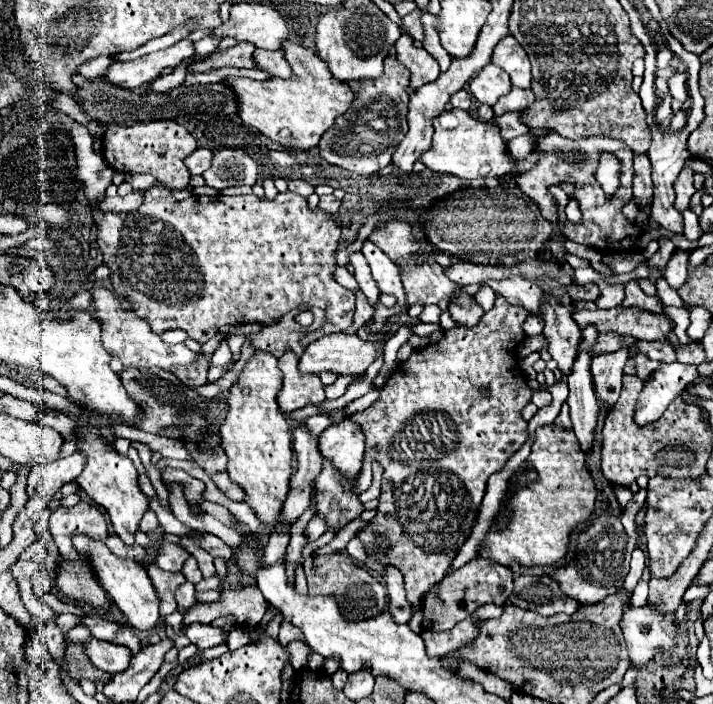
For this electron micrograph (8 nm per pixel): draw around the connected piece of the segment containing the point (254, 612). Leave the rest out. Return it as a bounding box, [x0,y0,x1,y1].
[184,586,266,628]

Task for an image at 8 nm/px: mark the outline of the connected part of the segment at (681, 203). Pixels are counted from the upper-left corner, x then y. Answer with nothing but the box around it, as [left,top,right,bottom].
[674,168,696,212]

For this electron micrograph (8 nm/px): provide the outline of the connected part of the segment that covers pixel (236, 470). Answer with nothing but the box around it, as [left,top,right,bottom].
[220,352,294,536]

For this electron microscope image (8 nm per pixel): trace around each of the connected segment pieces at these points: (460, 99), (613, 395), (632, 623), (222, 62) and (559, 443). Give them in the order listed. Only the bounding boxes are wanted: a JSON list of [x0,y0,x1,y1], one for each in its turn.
[[450,90,472,111],[592,346,628,408],[620,606,674,666],[188,42,258,74],[478,424,598,566]]

